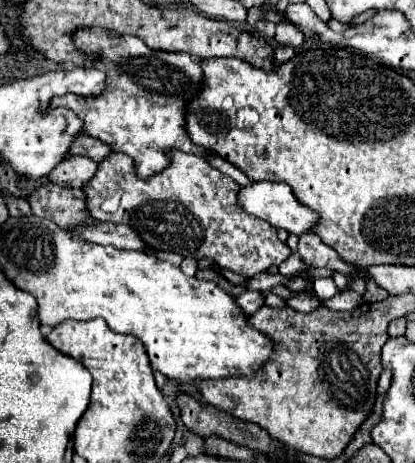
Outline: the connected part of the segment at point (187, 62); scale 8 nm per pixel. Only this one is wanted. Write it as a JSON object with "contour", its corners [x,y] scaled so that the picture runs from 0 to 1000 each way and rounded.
{"contour":[[[195,63],[181,71],[181,97],[205,110],[210,119],[234,119],[239,127],[253,127],[253,158],[258,158],[258,197],[239,210],[137,210],[133,231],[166,231],[186,253],[205,261],[205,287],[224,292],[258,313],[272,317],[272,326],[292,326],[330,352],[330,378],[335,387],[354,387],[359,378],[373,378],[393,369],[402,356],[412,356],[412,343],[402,339],[402,322],[431,322],[446,330],[508,339],[513,330],[470,313],[446,279],[446,240],[451,222],[480,201],[489,188],[489,153],[484,132],[451,114],[398,114],[398,110],[364,110],[335,80],[325,76],[287,76],[253,63]]]}

